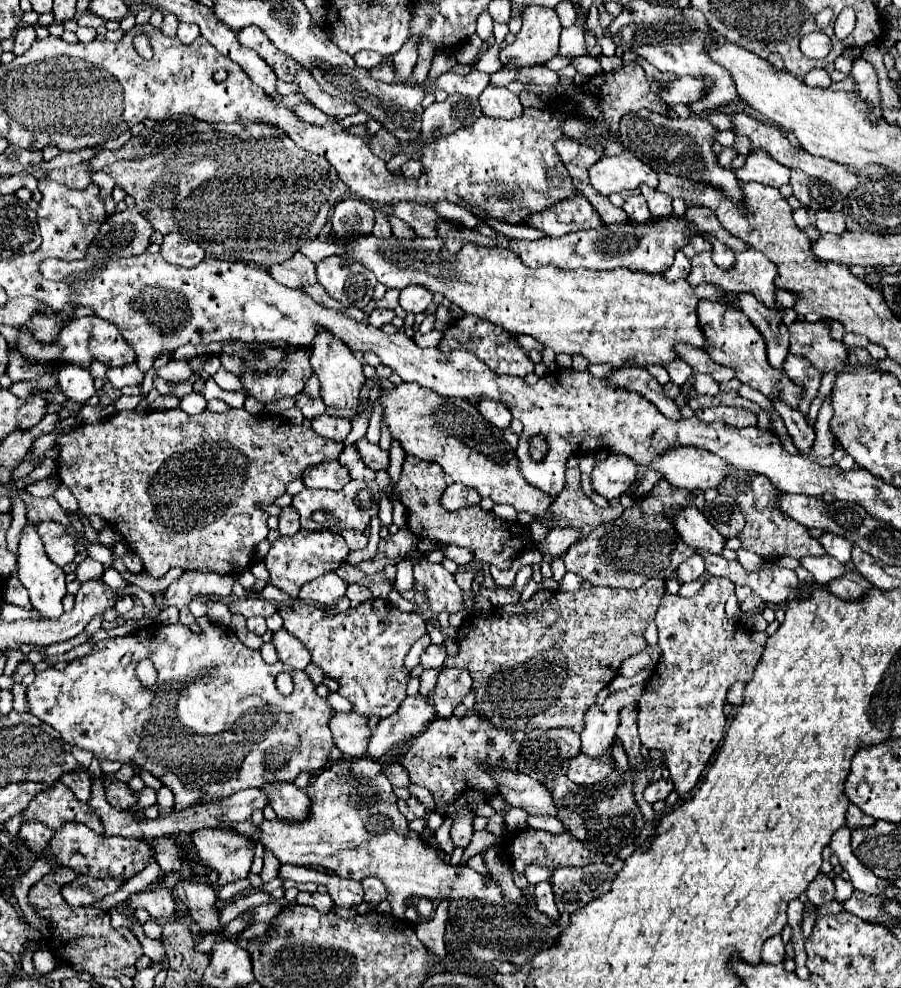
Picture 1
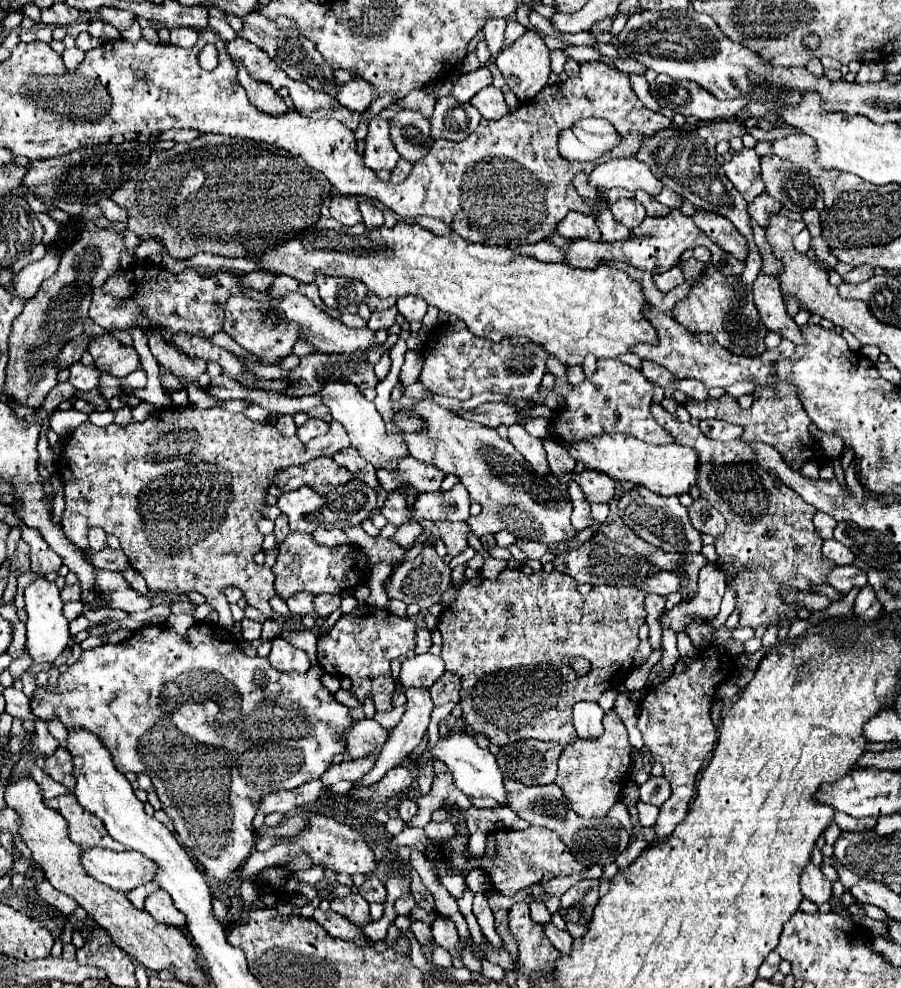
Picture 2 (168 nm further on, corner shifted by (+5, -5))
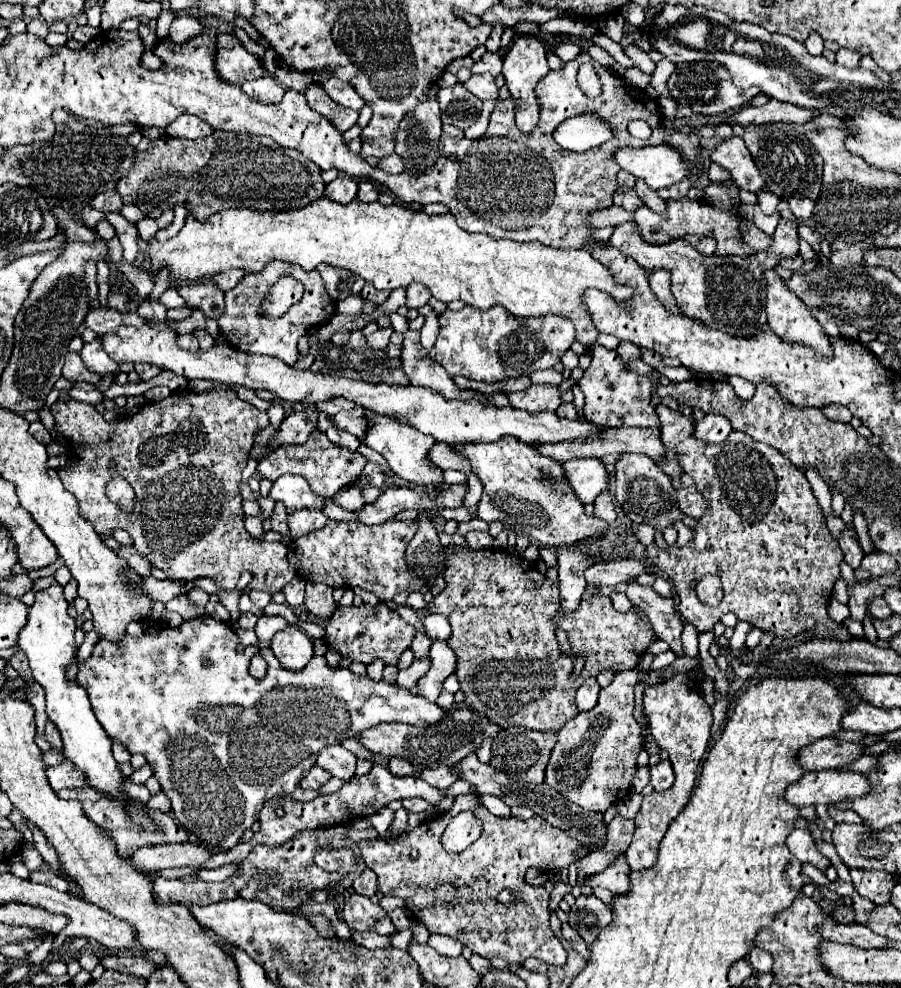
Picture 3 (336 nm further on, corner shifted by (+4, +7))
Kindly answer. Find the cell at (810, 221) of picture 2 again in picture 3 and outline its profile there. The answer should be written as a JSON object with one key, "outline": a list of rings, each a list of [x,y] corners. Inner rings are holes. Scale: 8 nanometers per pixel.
{"outline":[[[790,198],[788,204],[790,204],[790,210],[794,212],[794,216],[798,218],[798,222],[810,220],[812,208],[814,208],[814,202],[810,198]]]}

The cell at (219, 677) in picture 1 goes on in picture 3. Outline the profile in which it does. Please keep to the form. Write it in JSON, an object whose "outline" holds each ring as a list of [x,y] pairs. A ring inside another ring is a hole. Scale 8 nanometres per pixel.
{"outline":[[[200,616],[200,618],[188,620],[178,628],[170,628],[166,624],[160,624],[160,626],[154,628],[154,632],[146,630],[140,636],[124,634],[124,638],[120,642],[110,642],[106,638],[102,638],[96,644],[92,656],[80,662],[78,684],[88,692],[88,698],[92,702],[92,710],[94,710],[98,722],[106,728],[108,736],[112,740],[118,740],[130,754],[142,754],[148,760],[154,776],[158,778],[158,782],[162,786],[162,792],[172,802],[172,814],[180,822],[180,826],[186,828],[208,850],[218,850],[218,852],[232,850],[242,840],[244,832],[258,820],[258,814],[260,814],[266,800],[270,800],[270,798],[274,798],[282,792],[286,792],[286,794],[294,792],[294,788],[298,786],[302,776],[306,772],[310,772],[310,768],[316,764],[318,752],[322,748],[326,748],[330,744],[340,744],[344,738],[354,738],[362,730],[378,726],[382,722],[404,722],[404,724],[412,724],[416,728],[430,728],[434,724],[440,724],[446,718],[446,712],[440,706],[436,706],[436,704],[432,704],[432,702],[428,702],[428,700],[424,700],[424,698],[420,698],[420,696],[416,696],[416,694],[412,694],[412,692],[408,692],[400,686],[388,684],[384,680],[374,682],[368,676],[358,678],[348,668],[330,668],[328,662],[326,662],[326,656],[314,656],[302,670],[296,670],[296,672],[286,670],[286,668],[280,666],[280,662],[276,660],[276,656],[270,648],[242,646],[240,638],[236,636],[236,632],[226,622],[214,620],[210,616]],[[254,654],[264,656],[264,660],[268,662],[268,674],[264,676],[264,680],[256,680],[248,672],[248,664],[250,664],[250,658]]]}

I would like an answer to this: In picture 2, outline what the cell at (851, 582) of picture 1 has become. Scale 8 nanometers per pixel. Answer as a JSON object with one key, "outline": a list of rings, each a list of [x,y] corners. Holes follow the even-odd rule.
{"outline":[[[869,584],[861,588],[861,592],[859,592],[857,600],[855,600],[855,608],[853,610],[865,622],[871,622],[871,620],[877,620],[877,618],[883,616],[883,606],[875,598],[875,592],[873,592],[873,588]]]}

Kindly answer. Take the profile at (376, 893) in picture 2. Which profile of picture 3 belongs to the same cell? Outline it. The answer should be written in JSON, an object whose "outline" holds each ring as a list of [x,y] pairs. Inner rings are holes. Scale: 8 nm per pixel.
{"outline":[[[366,868],[366,870],[354,880],[352,888],[354,888],[354,892],[360,892],[360,894],[372,898],[372,896],[376,894],[376,890],[378,890],[376,882],[378,882],[378,876],[376,876],[370,868]]]}

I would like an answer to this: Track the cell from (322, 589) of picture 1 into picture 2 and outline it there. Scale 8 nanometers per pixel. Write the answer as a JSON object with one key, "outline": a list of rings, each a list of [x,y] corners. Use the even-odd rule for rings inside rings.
{"outline":[[[297,592],[295,596],[291,596],[291,598],[287,598],[285,602],[287,602],[287,608],[289,608],[289,612],[291,614],[295,614],[295,616],[307,616],[307,614],[313,614],[313,594],[309,594],[309,592]]]}

